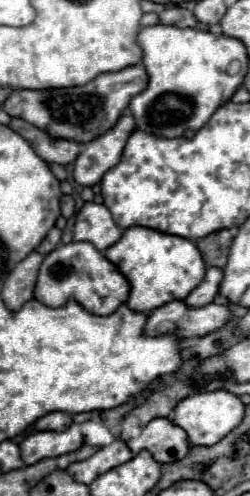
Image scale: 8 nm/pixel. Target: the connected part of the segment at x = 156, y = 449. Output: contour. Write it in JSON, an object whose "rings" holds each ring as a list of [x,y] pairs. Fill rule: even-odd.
{"rings":[[[152,419],[138,437],[128,439],[126,443],[134,455],[146,449],[158,463],[180,461],[190,449],[186,431],[174,425],[170,419]]]}

